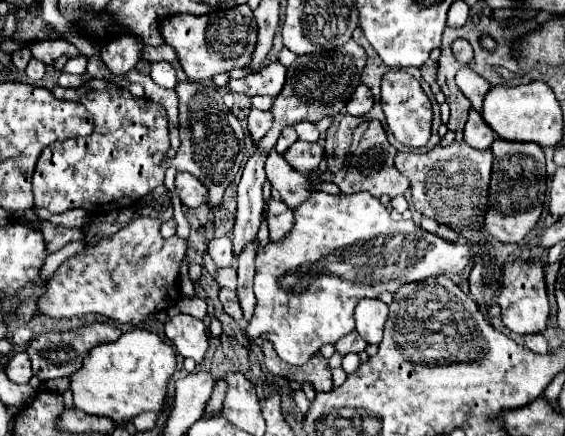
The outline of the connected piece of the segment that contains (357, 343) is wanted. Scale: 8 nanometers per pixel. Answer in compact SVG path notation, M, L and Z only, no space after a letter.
M352 331L352 333L344 335L340 341L336 341L334 349L340 355L348 355L348 353L362 353L366 349L366 345L368 343L358 335L358 331Z

